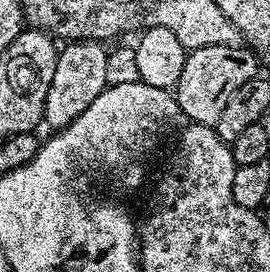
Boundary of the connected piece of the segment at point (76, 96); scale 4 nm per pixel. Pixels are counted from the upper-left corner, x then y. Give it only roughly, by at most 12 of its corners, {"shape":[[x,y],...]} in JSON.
{"shape":[[97,41],[59,49],[45,95],[48,130],[65,128],[108,88]]}

